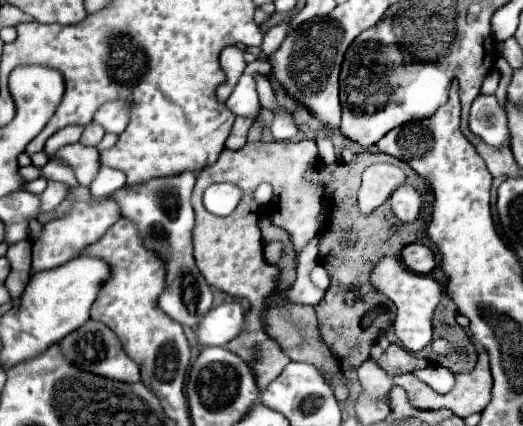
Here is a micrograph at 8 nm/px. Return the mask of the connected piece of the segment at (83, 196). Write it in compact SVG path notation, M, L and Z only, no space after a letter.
M69 187L67 199L73 201L73 209L57 219L51 219L49 223L43 225L43 231L39 235L37 241L33 241L33 263L31 263L31 275L39 273L39 271L47 271L47 269L55 269L67 261L71 261L73 257L77 257L87 245L99 241L107 229L117 223L121 219L121 213L117 213L117 205L113 205L113 201L105 201L105 197L101 197L101 205L91 205L91 191L89 187Z

